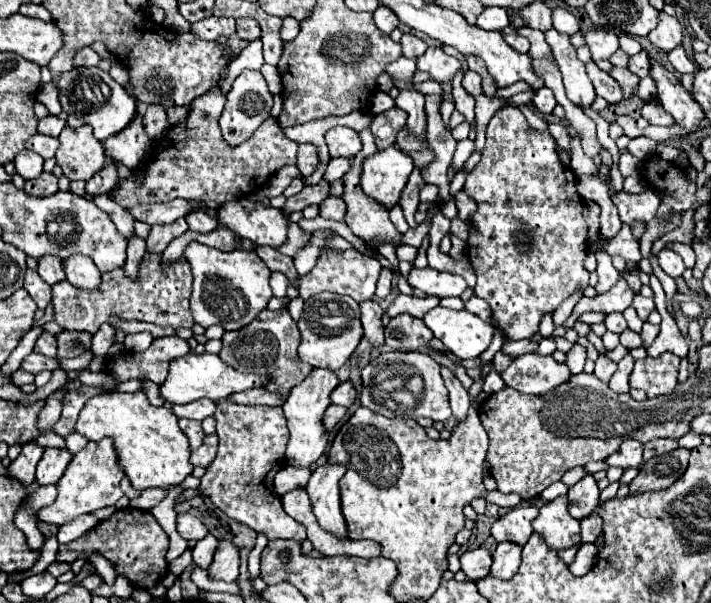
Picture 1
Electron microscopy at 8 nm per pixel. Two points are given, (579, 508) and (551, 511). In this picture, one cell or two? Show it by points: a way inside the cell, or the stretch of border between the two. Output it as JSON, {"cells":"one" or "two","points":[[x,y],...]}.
{"cells":"two","points":[[567,496],[569,500],[568,512],[574,518],[576,518],[576,520],[580,521]]}

